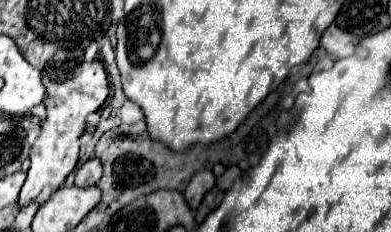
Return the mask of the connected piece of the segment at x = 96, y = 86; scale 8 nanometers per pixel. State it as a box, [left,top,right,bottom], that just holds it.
[20,48,110,206]

